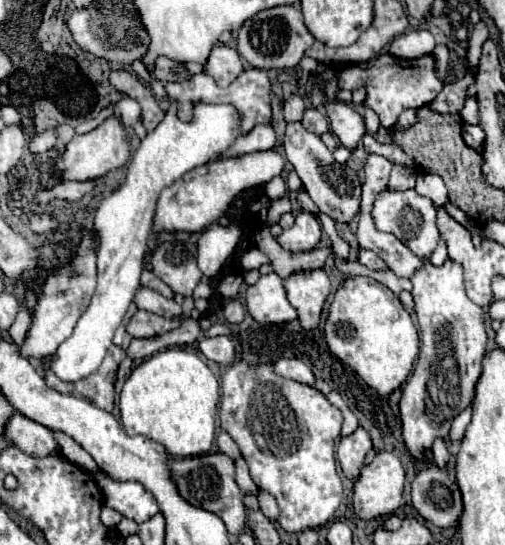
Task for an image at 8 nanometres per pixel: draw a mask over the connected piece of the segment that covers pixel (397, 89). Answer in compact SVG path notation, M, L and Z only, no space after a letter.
M382 54L366 70L362 70L360 66L348 66L338 74L338 88L340 90L354 92L360 86L366 86L366 90L368 90L364 106L370 106L380 116L380 124L384 128L388 128L396 122L396 118L402 110L420 108L420 106L432 102L444 84L436 76L432 56L422 56L420 60L408 62L408 60L394 58L390 54Z

